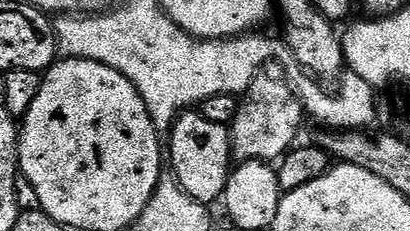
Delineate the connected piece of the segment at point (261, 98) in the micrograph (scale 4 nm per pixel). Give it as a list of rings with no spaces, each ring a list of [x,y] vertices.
[[[268,73],[258,75],[238,106],[237,115],[230,125],[231,156],[235,162],[273,162],[281,160],[282,156],[291,150],[297,142],[296,137],[306,121],[305,104],[282,80],[268,76]]]

